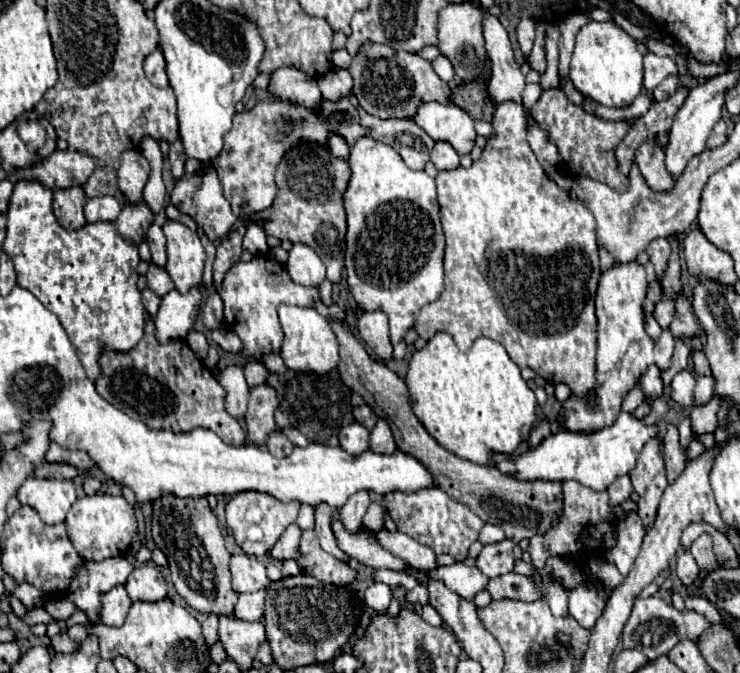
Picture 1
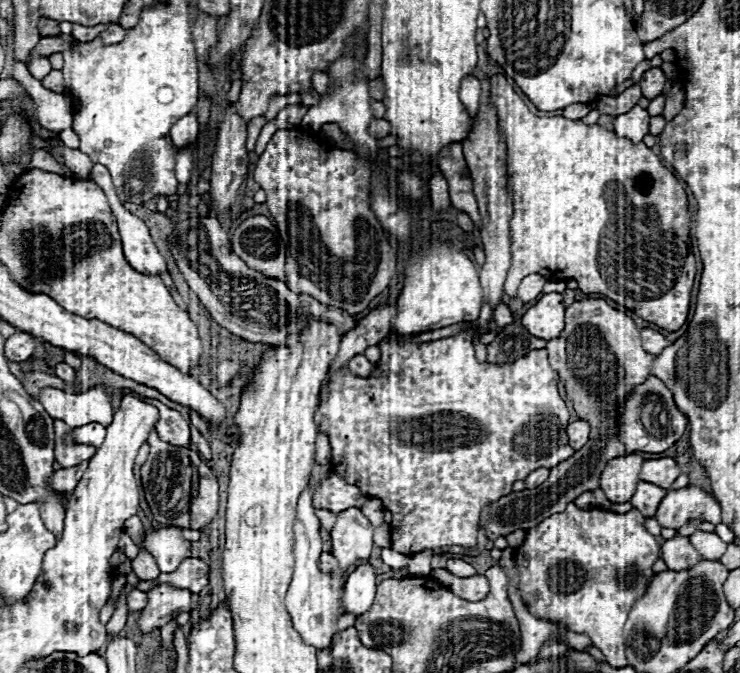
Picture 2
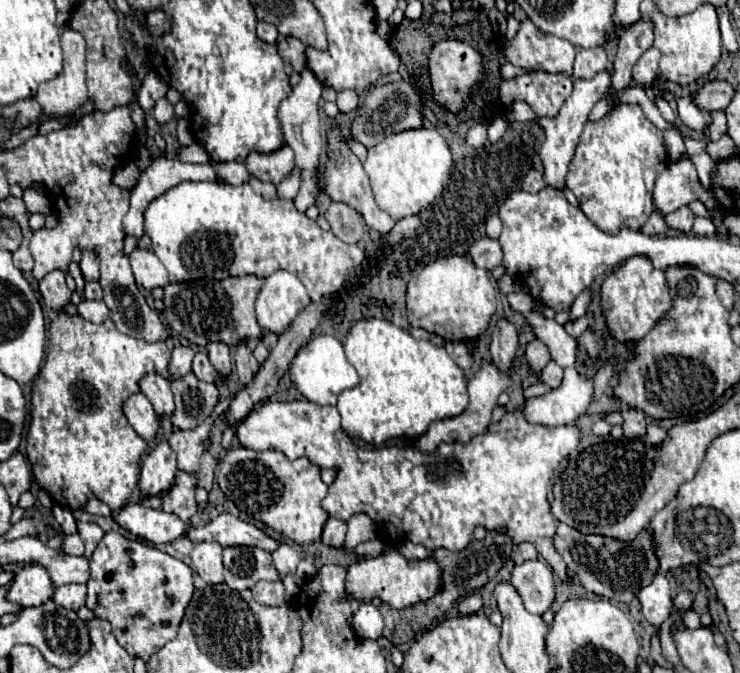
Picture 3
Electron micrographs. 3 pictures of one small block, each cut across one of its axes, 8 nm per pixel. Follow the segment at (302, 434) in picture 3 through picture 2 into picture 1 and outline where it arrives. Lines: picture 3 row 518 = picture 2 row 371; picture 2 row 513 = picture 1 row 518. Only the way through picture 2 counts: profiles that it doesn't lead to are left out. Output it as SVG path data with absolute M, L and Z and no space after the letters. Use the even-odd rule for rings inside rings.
M426 488L424 492L416 492L412 496L402 492L390 492L384 496L382 506L384 510L388 510L400 532L432 548L436 554L450 554L460 562L466 560L468 548L478 540L478 534L484 526L484 522L466 504L454 502L440 488Z

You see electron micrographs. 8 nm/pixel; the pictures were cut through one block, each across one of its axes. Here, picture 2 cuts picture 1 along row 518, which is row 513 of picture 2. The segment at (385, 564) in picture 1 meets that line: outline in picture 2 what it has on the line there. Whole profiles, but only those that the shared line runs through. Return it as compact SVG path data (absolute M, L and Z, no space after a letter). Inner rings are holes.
M330 476L322 480L314 490L314 508L330 510L340 514L348 508L362 508L370 498L364 496L356 486L346 484L338 476Z

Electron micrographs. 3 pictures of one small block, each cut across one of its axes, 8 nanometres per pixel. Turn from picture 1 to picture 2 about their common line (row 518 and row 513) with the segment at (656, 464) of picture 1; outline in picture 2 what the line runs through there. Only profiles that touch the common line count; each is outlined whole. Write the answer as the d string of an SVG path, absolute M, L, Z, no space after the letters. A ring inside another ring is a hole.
M638 482L638 488L634 492L634 496L630 498L630 504L634 508L638 508L646 518L652 518L656 514L656 508L658 504L662 502L662 498L666 496L668 490L656 486L656 484L650 484L650 482Z

